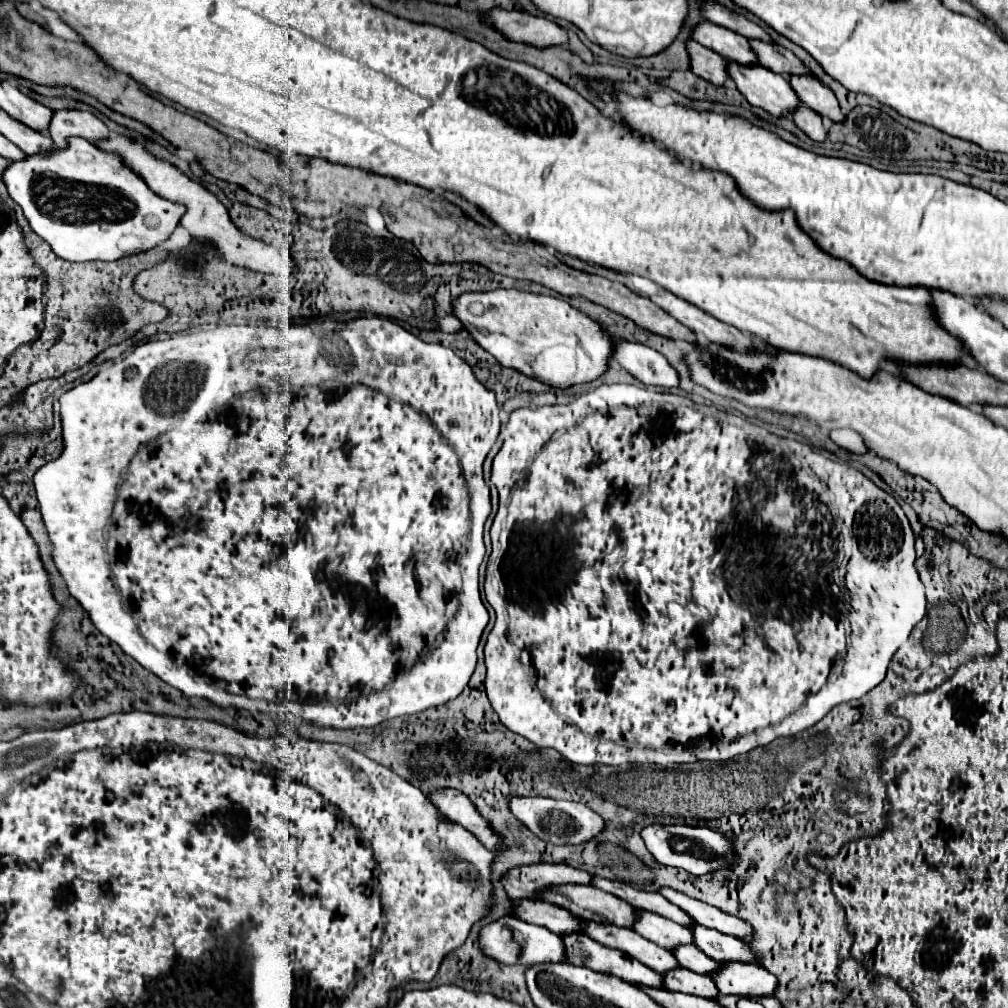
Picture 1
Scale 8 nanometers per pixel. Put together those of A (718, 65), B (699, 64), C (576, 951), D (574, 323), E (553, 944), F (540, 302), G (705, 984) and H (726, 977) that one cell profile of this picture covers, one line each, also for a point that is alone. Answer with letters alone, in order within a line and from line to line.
A B
C
D F
E
G
H

